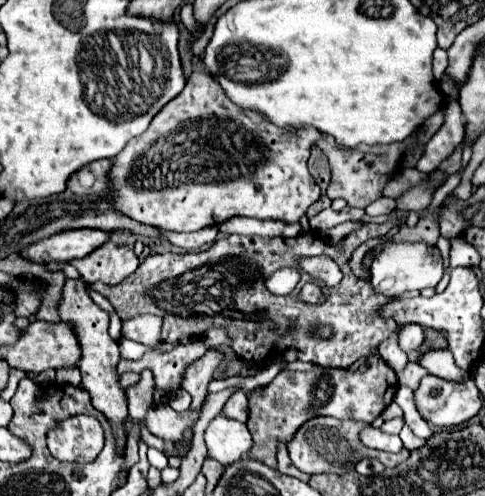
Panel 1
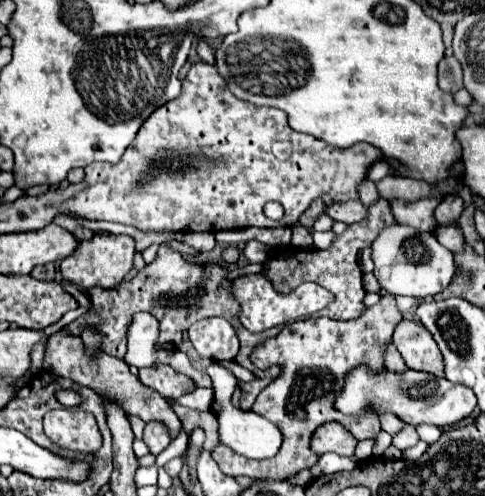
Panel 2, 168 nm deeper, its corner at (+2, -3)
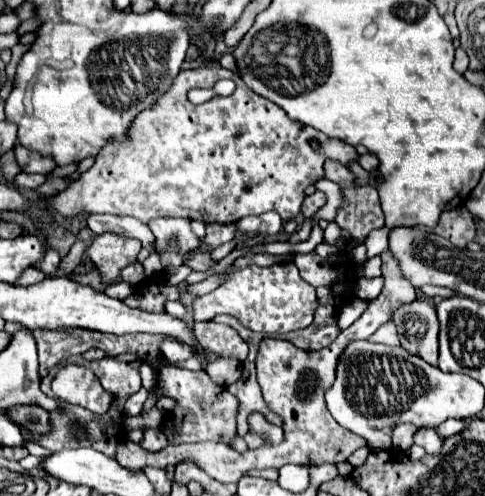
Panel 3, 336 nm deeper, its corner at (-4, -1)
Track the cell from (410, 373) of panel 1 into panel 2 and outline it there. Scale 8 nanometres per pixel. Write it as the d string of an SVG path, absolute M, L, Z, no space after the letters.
M390 345L386 349L386 367L388 367L388 371L394 371L394 373L406 373L406 369L408 369L404 359L398 355L398 349L394 345Z

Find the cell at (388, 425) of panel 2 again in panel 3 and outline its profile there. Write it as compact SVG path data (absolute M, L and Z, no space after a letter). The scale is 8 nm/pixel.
M398 425L394 429L394 449L396 451L408 451L414 445L414 435L416 431L420 431L420 427L416 425Z

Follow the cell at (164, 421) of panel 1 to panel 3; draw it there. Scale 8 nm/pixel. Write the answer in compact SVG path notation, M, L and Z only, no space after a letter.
M146 429L144 431L144 439L140 443L142 449L148 449L148 451L158 451L158 449L164 449L168 445L168 439L164 435L162 429Z

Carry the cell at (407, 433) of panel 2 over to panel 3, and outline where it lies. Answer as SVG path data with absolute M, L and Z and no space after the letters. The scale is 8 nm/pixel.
M422 429L422 431L418 431L416 437L414 437L414 441L416 441L416 445L424 447L428 455L438 455L440 449L442 449L442 443L444 443L444 439L434 429Z

